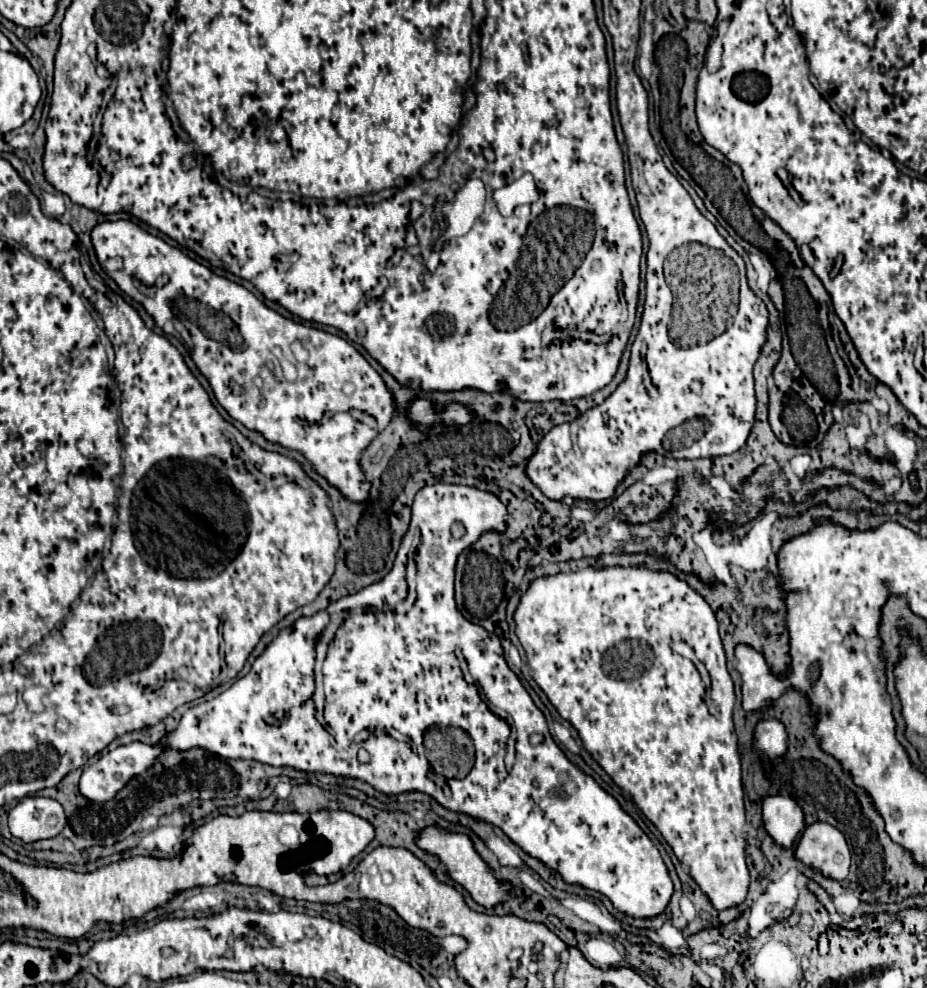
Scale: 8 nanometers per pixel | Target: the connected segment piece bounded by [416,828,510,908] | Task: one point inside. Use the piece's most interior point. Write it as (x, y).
(455, 850)

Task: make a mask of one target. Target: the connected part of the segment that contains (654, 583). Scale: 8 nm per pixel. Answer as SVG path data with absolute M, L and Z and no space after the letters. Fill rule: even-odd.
M584 568L576 572L556 574L548 578L538 578L530 582L528 592L520 598L520 604L514 614L516 620L516 634L520 644L526 650L528 666L534 672L536 684L548 694L548 700L558 710L562 718L566 718L578 732L584 748L592 754L592 758L604 768L604 772L624 790L632 796L636 806L644 812L644 816L662 832L664 840L674 850L676 858L690 868L690 876L700 886L700 890L710 898L712 906L716 910L726 910L742 904L748 896L750 888L750 872L746 864L746 838L744 838L744 826L746 826L746 812L744 812L744 790L742 790L742 768L740 768L740 756L738 756L738 742L734 724L732 724L732 708L736 703L734 682L726 670L726 656L718 634L718 622L714 618L712 608L706 604L706 600L696 594L686 582L680 582L676 576L668 572L652 572L646 568ZM672 642L686 642L695 652L696 658L704 664L710 679L702 679L694 662L688 658L682 658L680 654L672 652Z

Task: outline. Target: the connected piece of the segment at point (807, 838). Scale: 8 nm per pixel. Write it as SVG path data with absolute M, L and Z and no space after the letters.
M818 822L806 826L794 848L794 856L834 880L844 880L848 876L850 848L842 832L830 824Z

